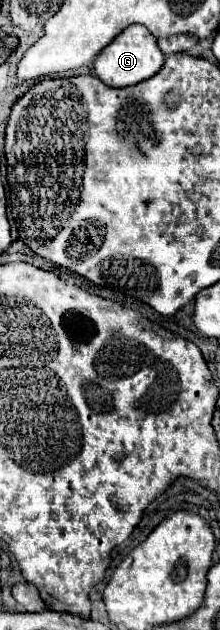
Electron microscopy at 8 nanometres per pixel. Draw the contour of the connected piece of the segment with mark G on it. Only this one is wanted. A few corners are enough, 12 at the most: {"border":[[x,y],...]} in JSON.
{"border":[[132,25],[96,57],[108,87],[156,75],[164,53],[152,33]]}

